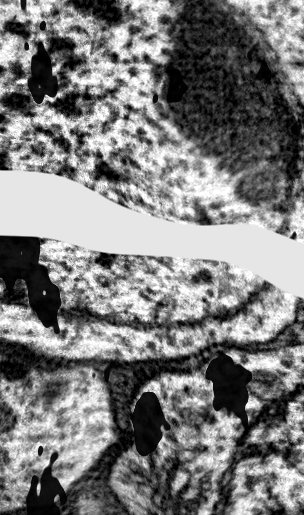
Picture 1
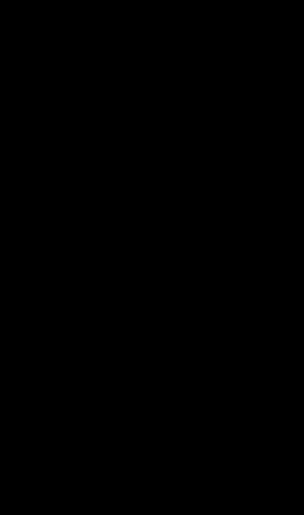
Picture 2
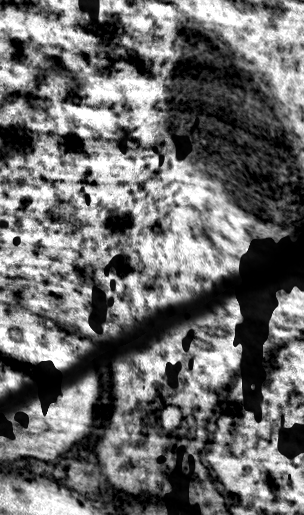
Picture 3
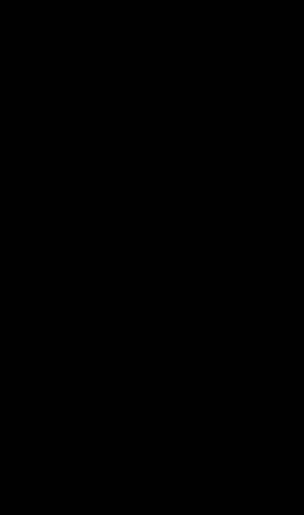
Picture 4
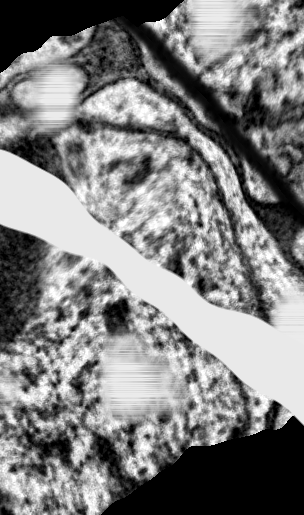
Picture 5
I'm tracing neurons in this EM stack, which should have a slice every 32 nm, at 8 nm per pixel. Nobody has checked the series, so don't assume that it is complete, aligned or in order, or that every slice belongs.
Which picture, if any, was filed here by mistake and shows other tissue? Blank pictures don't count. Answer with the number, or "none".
none

